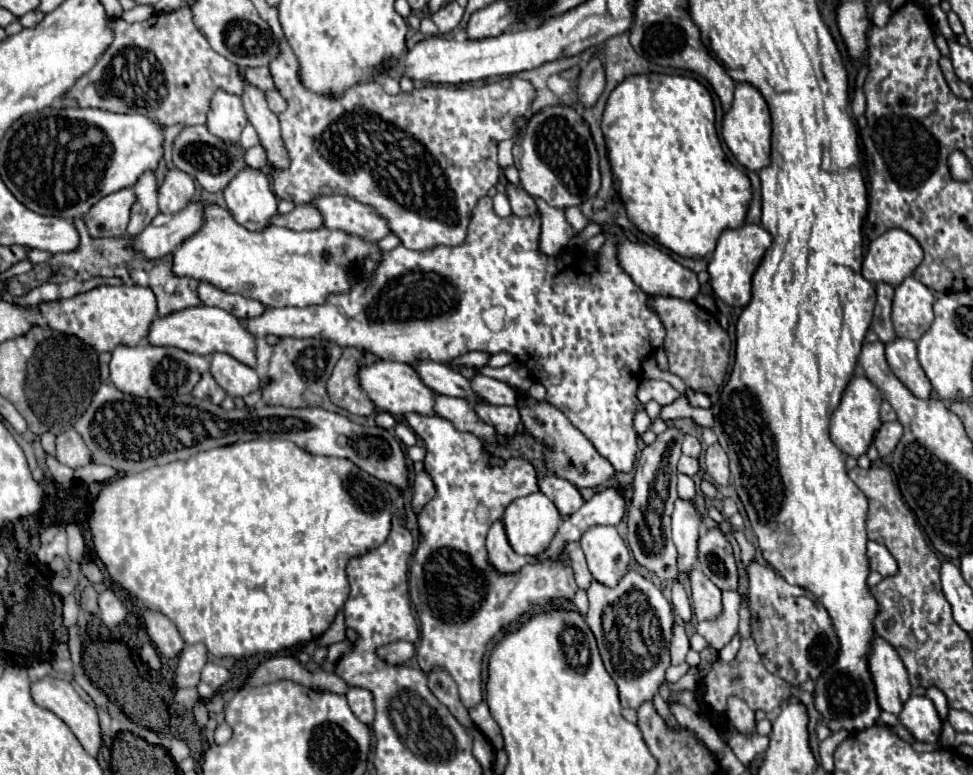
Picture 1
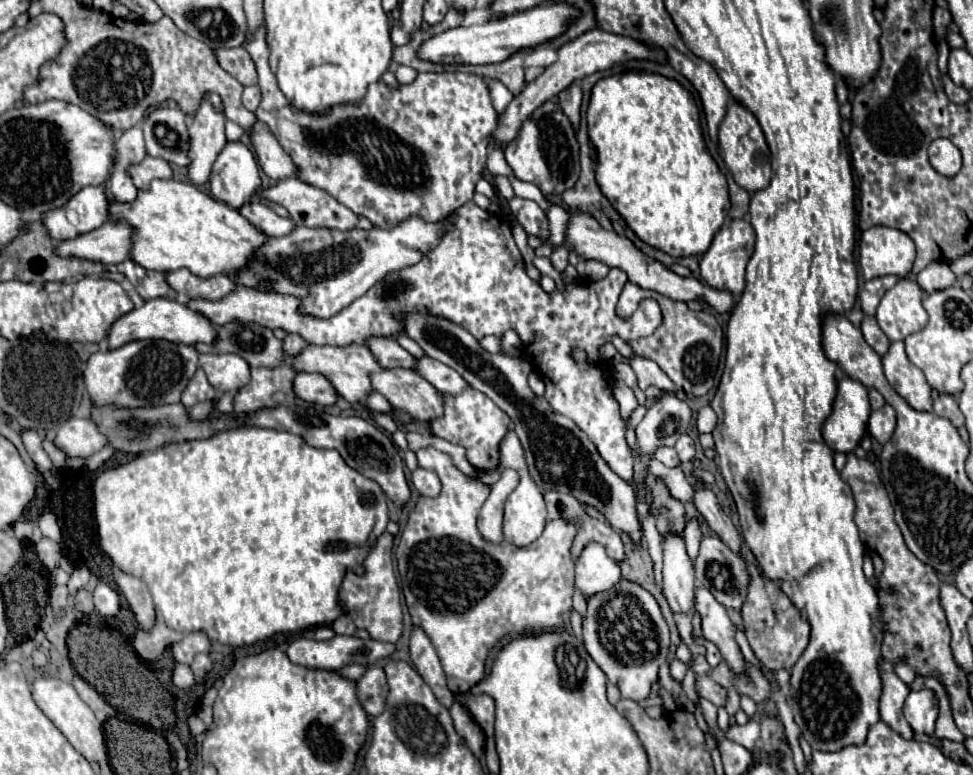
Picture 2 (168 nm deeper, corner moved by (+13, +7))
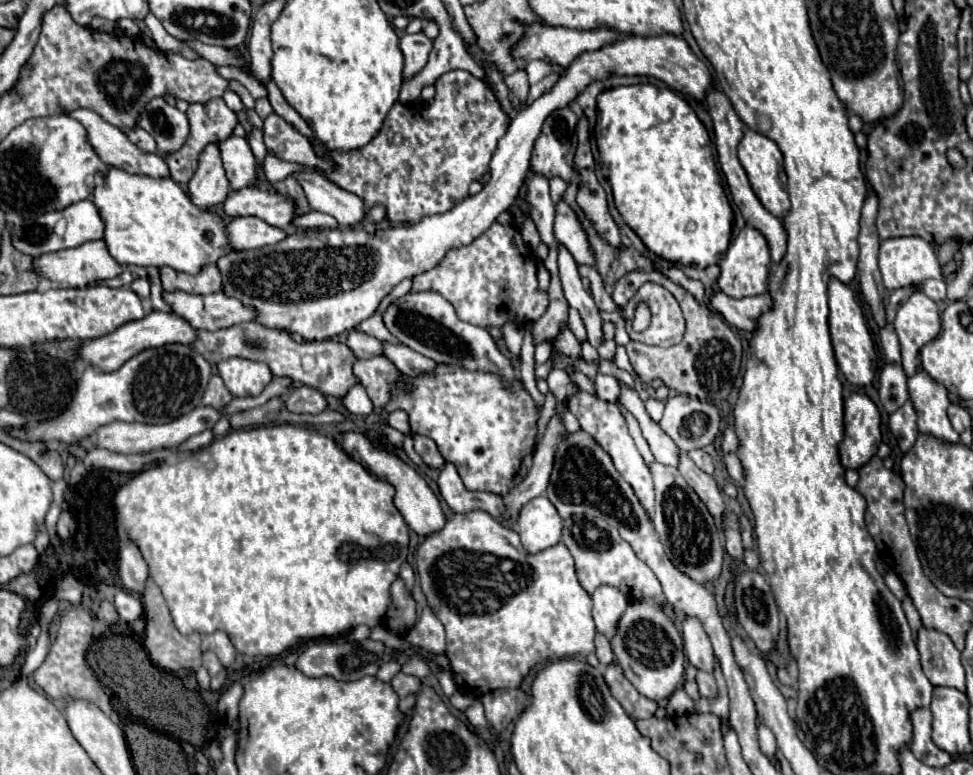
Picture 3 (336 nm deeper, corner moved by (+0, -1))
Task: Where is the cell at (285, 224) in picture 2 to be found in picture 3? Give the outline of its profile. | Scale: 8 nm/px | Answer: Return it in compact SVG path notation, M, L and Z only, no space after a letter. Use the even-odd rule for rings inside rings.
M234 217L228 223L228 237L232 249L256 249L266 245L276 245L278 241L286 239L288 233L264 223L258 217Z

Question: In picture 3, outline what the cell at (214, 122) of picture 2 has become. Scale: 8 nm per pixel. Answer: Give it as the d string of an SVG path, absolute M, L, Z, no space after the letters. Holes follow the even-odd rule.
M208 143L198 157L198 169L188 183L190 199L202 207L222 203L230 193L230 183L224 175L224 165L220 159L220 143Z

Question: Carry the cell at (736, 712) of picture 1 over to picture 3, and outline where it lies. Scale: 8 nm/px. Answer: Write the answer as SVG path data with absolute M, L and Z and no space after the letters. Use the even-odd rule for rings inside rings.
M698 671L696 683L698 683L698 687L700 687L700 695L702 695L702 697L714 699L714 697L718 695L718 687L716 687L716 681L714 681L714 675L712 675L712 673Z

